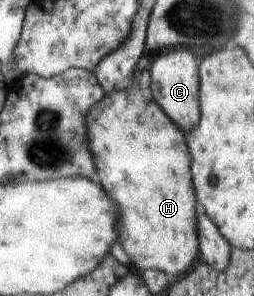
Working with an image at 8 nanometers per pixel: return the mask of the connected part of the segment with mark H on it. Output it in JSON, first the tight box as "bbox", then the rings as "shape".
{"bbox":[91,85,230,279],"shape":[[[135,85],[127,90],[106,93],[107,100],[91,112],[91,144],[95,144],[95,156],[99,156],[99,176],[96,178],[119,204],[119,242],[130,258],[131,267],[136,270],[157,269],[179,279],[179,274],[185,274],[193,266],[197,254],[201,254],[201,262],[215,270],[223,270],[230,261],[230,244],[210,216],[201,212],[195,220],[195,192],[191,184],[193,157],[189,154],[190,149],[187,150],[187,136],[157,102],[145,100],[141,91]]]}

